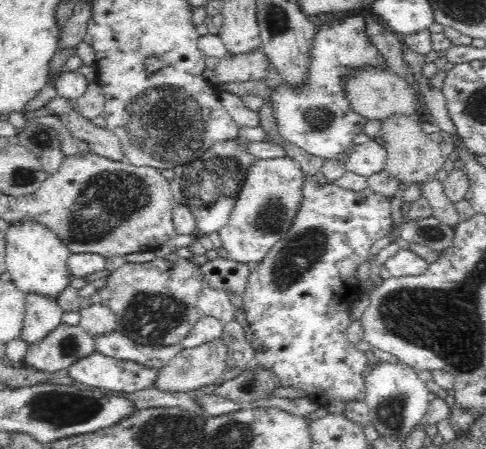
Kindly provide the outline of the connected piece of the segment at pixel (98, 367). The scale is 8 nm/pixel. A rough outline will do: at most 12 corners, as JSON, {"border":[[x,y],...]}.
{"border":[[96,351],[67,368],[70,379],[102,392],[152,386],[158,368]]}

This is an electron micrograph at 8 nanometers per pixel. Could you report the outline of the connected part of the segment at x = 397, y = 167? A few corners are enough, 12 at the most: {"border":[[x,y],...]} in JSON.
{"border":[[380,121],[385,171],[405,185],[434,179],[447,159],[419,121]]}

